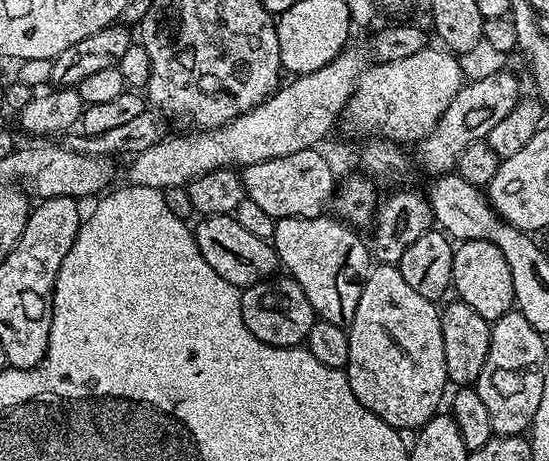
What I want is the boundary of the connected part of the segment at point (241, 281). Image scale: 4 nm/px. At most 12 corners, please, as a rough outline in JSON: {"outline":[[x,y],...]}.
{"outline":[[230,214],[194,223],[205,264],[246,288],[280,269],[275,247]]}

